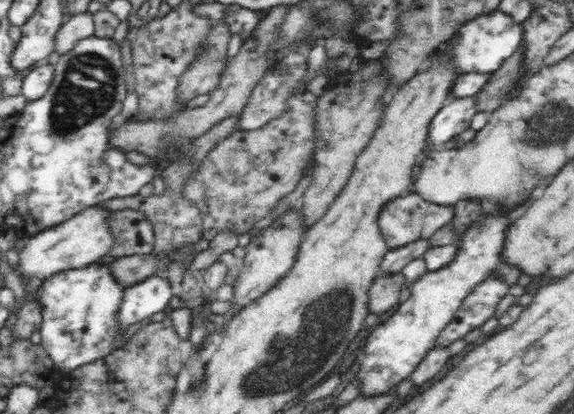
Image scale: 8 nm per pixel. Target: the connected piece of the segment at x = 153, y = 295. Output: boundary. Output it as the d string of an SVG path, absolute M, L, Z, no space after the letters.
M158 275L148 277L142 282L125 289L124 300L121 302L120 308L120 326L127 329L132 324L144 320L144 318L148 319L152 314L156 314L156 312L167 312L167 304L170 302L175 289L170 287L166 277L159 277Z

